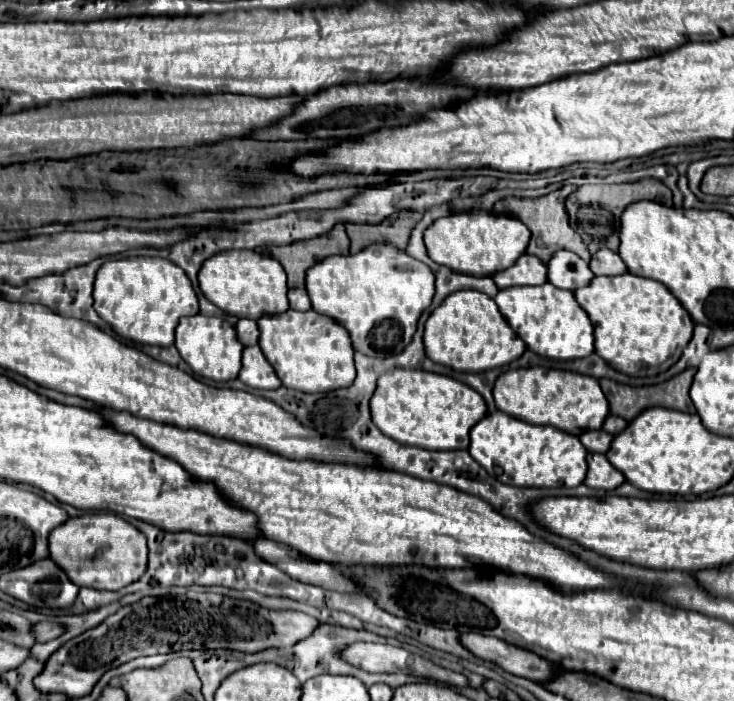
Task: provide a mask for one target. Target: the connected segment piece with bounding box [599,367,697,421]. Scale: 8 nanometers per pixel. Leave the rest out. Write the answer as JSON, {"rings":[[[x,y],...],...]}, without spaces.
{"rings":[[[689,367],[689,369],[681,371],[679,375],[675,375],[671,381],[665,381],[661,385],[653,385],[653,387],[629,387],[629,385],[615,383],[611,379],[601,379],[599,383],[601,383],[601,389],[603,389],[607,401],[609,401],[611,413],[617,415],[617,417],[623,417],[625,421],[631,421],[631,419],[635,419],[647,407],[667,407],[667,409],[679,409],[679,411],[695,413],[693,401],[689,397],[689,387],[691,387],[695,371],[697,371],[695,367]]]}

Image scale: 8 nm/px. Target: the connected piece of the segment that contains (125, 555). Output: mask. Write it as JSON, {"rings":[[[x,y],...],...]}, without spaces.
{"rings":[[[87,513],[67,519],[49,535],[51,559],[79,587],[121,589],[137,581],[147,569],[147,539],[145,535],[115,513]]]}

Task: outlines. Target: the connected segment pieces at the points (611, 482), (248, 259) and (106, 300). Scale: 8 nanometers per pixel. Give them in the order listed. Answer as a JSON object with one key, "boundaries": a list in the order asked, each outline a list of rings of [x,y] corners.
{"boundaries":[[[[589,453],[587,463],[589,463],[589,471],[585,477],[587,487],[611,491],[611,489],[617,489],[621,483],[625,483],[625,475],[621,471],[617,471],[615,467],[611,467],[611,463],[607,461],[605,455]]],[[[221,251],[209,257],[199,271],[199,287],[213,305],[235,317],[257,321],[261,315],[283,313],[289,309],[287,277],[281,263],[255,251]]],[[[133,257],[107,261],[95,279],[95,311],[111,329],[129,341],[143,345],[169,347],[175,339],[175,327],[183,315],[197,315],[199,303],[189,277],[161,257]]]]}

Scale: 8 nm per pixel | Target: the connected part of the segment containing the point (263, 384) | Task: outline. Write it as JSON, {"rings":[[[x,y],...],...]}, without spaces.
{"rings":[[[259,345],[243,349],[243,367],[239,371],[239,379],[253,389],[277,389],[281,387],[279,377],[273,367],[261,353]]]}

